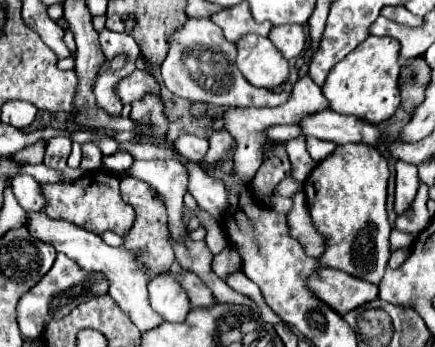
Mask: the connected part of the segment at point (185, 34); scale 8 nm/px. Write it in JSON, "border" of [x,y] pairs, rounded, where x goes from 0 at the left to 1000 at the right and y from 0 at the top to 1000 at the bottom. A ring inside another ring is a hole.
{"border":[[[432,49],[423,72],[400,84],[386,124],[386,159],[368,193],[372,233],[400,274],[418,285],[474,291],[501,308],[639,308],[667,285],[662,262],[648,262],[648,274],[639,274],[630,262],[575,245],[538,182],[543,130],[520,118],[506,78],[492,72],[483,55]],[[451,141],[478,141],[478,159],[441,159]],[[483,147],[497,147],[501,164],[483,164]]]}

